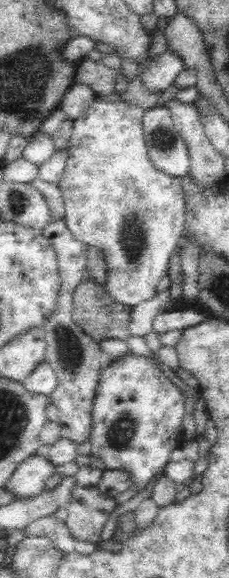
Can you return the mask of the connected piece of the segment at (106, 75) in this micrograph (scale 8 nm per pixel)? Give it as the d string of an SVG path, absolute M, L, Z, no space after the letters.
M84 58L75 65L73 82L88 85L96 95L107 95L114 92L118 78L120 75L116 68Z

